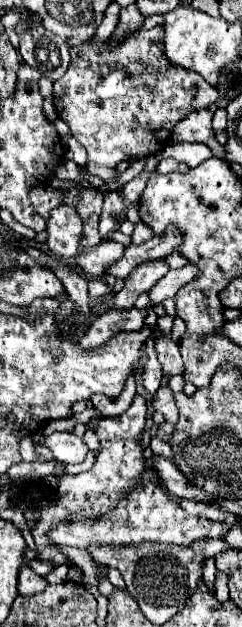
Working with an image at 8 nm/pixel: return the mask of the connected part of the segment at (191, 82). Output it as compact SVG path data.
M161 27L135 31L127 35L115 49L109 49L107 43L91 45L87 41L83 45L71 47L69 53L69 69L53 85L53 103L57 107L57 115L67 121L71 135L87 149L85 169L91 175L101 177L105 185L111 185L119 179L117 165L121 161L143 159L163 151L169 141L169 133L173 131L175 123L181 121L181 117L187 117L197 109L205 109L219 99L217 89L209 85L201 75L165 65L165 57L161 57Z

